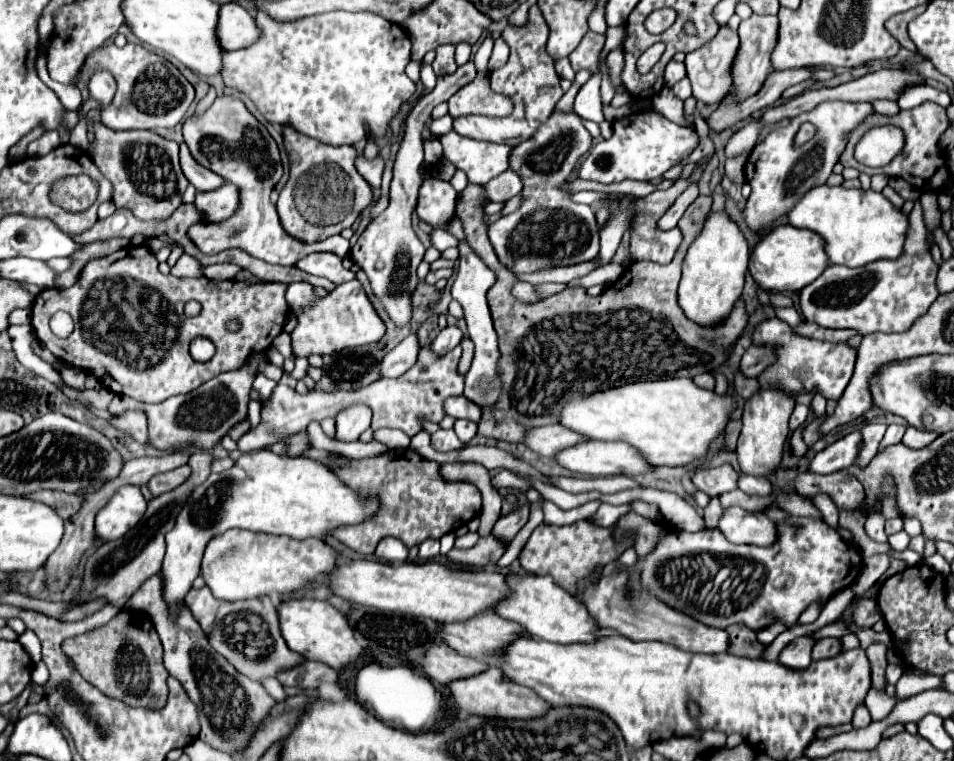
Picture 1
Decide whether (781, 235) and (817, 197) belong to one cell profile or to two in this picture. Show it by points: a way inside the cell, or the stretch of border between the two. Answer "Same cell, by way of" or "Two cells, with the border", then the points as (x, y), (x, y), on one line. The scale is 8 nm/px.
Two cells, with the border (788, 225), (795, 226), (796, 228), (805, 228), (816, 233), (824, 245), (825, 253), (829, 258), (829, 265)

